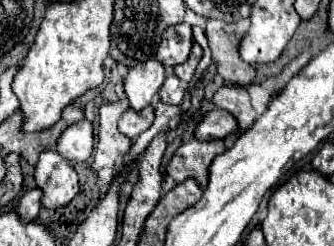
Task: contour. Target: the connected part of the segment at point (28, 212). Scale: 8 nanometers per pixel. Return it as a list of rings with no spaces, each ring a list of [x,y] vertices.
[[[35,188],[35,190],[27,192],[27,194],[21,198],[21,202],[19,202],[21,216],[23,216],[23,218],[37,218],[37,214],[39,214],[39,210],[41,210],[39,200],[41,200],[39,188]]]

